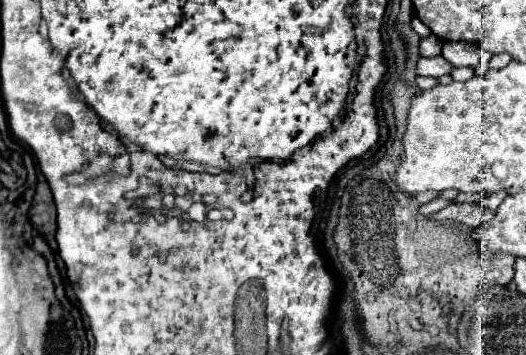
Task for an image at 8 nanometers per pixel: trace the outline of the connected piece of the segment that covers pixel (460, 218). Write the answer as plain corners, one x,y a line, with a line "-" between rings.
450,204
448,208
432,214
434,220
440,220
440,222
462,222
464,226
468,228
478,228
482,226
484,222
492,220
494,212
484,208
482,204

